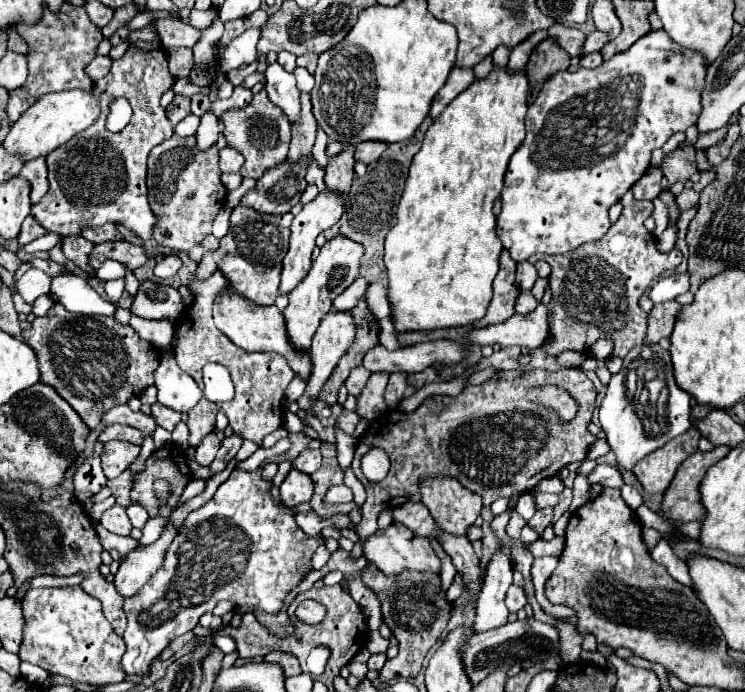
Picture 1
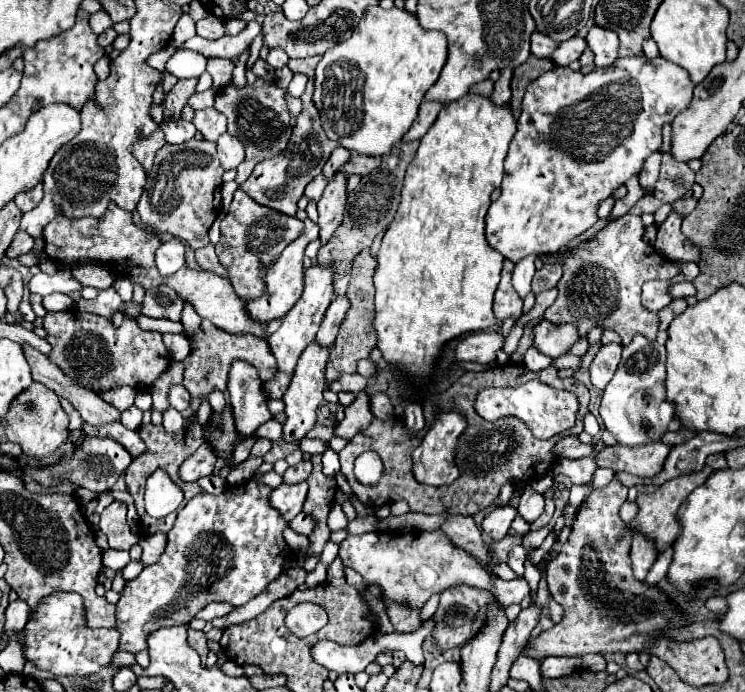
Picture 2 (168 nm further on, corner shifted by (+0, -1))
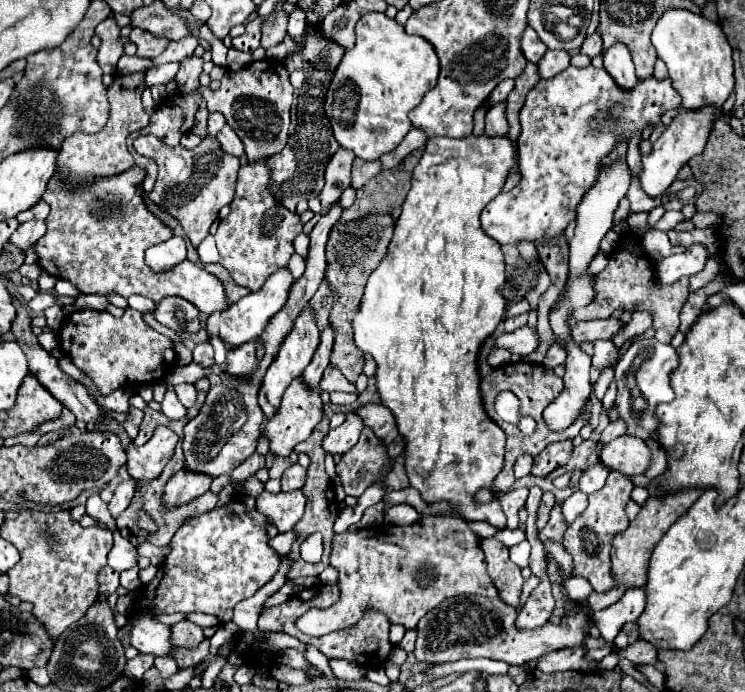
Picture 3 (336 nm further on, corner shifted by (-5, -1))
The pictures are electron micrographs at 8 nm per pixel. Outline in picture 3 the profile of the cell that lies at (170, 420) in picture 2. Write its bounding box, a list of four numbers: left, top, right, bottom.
[162,387,186,419]

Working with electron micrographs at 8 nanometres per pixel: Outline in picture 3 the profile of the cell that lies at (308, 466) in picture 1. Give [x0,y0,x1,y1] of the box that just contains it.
[280,463,306,491]

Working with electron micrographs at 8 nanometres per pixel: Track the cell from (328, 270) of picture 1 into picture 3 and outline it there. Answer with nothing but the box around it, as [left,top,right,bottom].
[258,309,320,419]

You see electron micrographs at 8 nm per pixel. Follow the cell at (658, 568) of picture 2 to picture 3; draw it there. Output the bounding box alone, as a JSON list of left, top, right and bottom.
[588,587,646,661]

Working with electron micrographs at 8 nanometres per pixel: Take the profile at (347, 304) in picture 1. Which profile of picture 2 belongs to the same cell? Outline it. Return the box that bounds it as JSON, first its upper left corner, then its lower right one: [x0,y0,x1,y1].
[317,295,349,345]

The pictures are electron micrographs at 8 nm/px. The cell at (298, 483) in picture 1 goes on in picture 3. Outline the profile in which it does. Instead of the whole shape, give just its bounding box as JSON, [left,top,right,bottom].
[256,491,306,533]

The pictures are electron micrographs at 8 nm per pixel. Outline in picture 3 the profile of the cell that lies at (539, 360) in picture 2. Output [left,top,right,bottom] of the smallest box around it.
[544,343,566,369]

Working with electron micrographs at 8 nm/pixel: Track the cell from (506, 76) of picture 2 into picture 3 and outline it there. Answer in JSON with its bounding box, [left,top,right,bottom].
[486,105,508,137]

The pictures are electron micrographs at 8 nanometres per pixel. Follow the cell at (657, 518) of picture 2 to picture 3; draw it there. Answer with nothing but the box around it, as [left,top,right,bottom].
[612,491,702,589]

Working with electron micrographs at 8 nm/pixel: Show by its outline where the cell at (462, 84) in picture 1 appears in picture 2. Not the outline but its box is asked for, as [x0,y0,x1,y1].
[405,101,445,141]

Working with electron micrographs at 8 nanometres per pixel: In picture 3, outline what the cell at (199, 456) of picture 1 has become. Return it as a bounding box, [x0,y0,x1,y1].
[162,471,212,507]

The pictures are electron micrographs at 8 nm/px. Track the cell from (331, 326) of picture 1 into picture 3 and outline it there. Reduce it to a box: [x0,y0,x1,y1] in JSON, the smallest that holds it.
[262,379,324,457]

